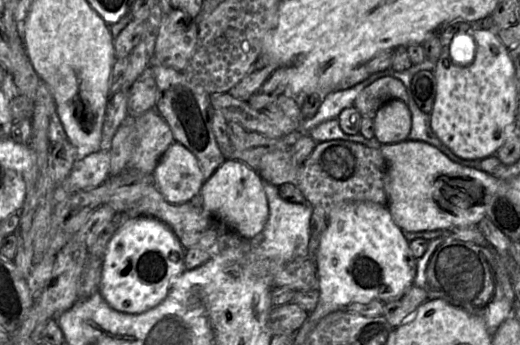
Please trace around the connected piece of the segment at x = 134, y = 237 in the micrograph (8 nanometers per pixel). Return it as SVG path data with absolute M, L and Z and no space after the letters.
M150 216L127 219L111 237L102 259L99 294L118 312L145 312L168 295L185 269L186 250L164 222Z

